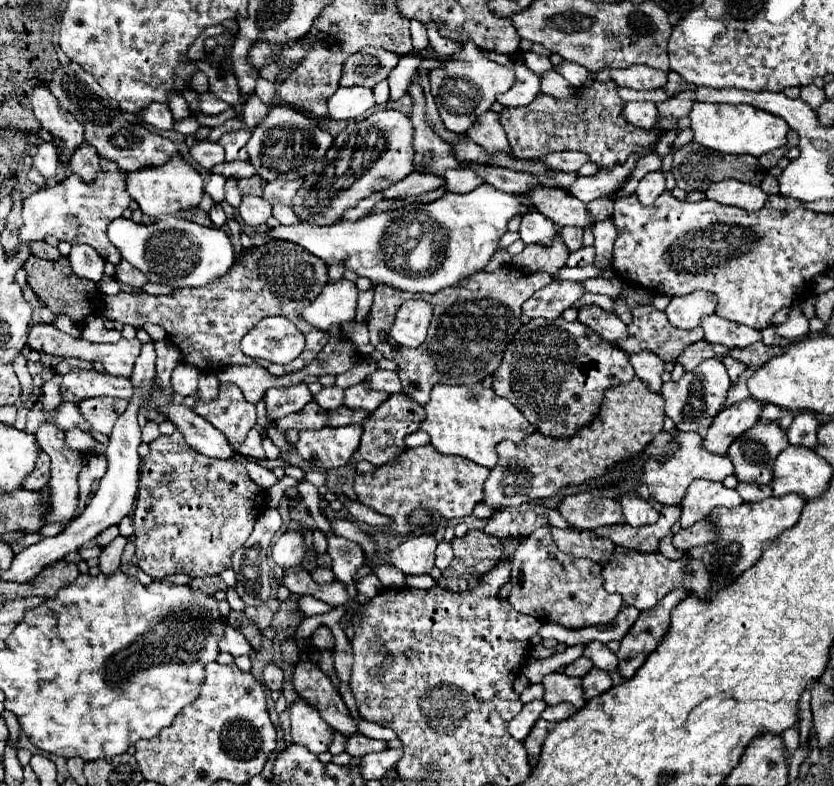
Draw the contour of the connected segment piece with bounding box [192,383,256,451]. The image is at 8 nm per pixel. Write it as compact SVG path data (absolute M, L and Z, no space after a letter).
M220 383L218 399L214 401L200 401L192 407L200 417L206 417L218 431L222 431L236 451L240 443L246 439L246 433L256 425L256 407L248 403L238 387L232 383Z

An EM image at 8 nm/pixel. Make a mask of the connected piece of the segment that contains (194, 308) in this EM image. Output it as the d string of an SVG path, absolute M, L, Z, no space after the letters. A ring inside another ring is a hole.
M270 241L258 249L254 249L252 253L244 253L244 263L238 263L234 265L224 277L218 277L216 281L212 281L210 285L204 285L204 287L194 287L194 289L178 289L174 295L160 295L160 297L154 297L154 295L148 295L148 293L142 293L142 295L132 295L132 293L124 293L120 291L118 295L108 295L104 297L104 307L102 307L102 315L106 319L112 319L112 321L122 321L126 325L134 325L134 327L140 327L144 323L156 323L160 327L166 329L168 333L168 341L174 343L182 355L184 355L184 361L186 363L192 363L196 365L198 369L206 371L206 373L212 373L212 371L218 371L222 367L228 367L228 365L252 365L252 363L258 363L262 367L266 367L272 375L280 377L280 375L286 375L286 373L292 373L292 371L300 371L304 369L308 363L312 363L316 359L316 355L322 351L322 347L326 345L328 341L328 335L322 333L322 331L316 331L314 327L308 327L306 323L302 323L300 319L300 313L306 305L310 305L322 291L322 287L328 283L328 265L322 263L322 259L310 255L306 249L302 247L296 247L294 243L288 243L288 241ZM270 315L284 315L286 319L290 319L306 337L306 347L304 351L300 353L298 359L294 359L292 363L288 365L276 365L276 363L270 363L270 361L262 361L262 359L250 359L242 353L240 349L240 339L264 317L270 317Z

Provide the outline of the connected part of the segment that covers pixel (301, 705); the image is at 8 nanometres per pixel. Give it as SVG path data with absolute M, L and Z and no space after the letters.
M298 699L290 707L290 721L292 721L292 741L296 745L306 747L314 755L328 751L332 727L304 699Z

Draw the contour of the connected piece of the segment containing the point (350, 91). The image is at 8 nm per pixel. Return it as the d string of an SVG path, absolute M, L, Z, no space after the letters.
M338 87L338 91L328 101L328 117L330 119L356 119L372 107L376 107L372 89Z

